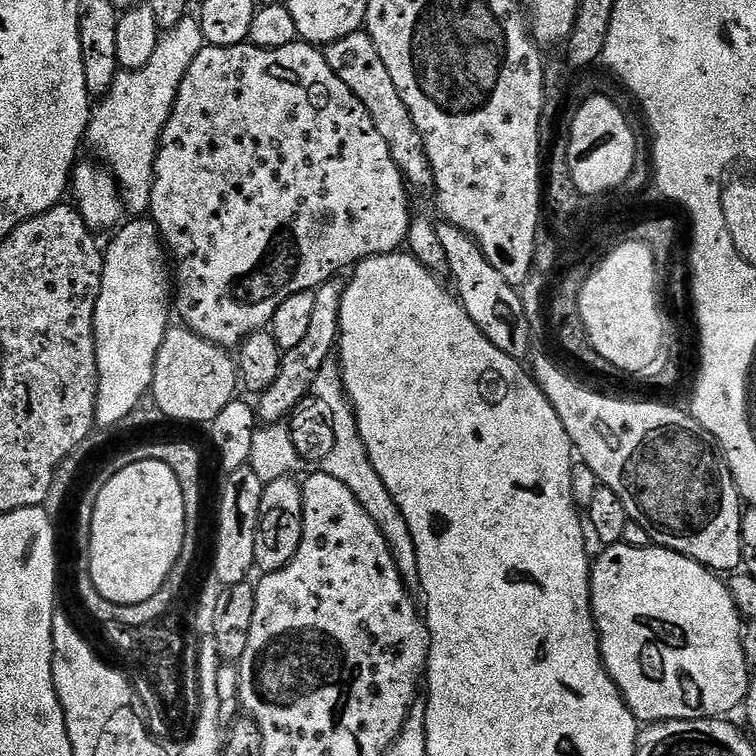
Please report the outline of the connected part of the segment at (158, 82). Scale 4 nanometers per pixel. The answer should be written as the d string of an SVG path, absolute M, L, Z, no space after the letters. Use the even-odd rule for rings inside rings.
M188 14L172 29L165 31L160 37L158 46L154 46L154 54L150 62L141 68L117 71L114 82L106 95L99 97L98 103L92 108L92 118L88 122L86 133L87 143L96 147L96 152L109 172L116 177L120 185L120 199L124 201L125 213L140 218L148 212L152 179L156 155L160 149L160 135L174 110L174 102L178 98L178 86L182 86L182 78L186 78L186 70L190 70L190 62L198 58L200 51L206 47L204 35L200 29L200 21L195 15Z

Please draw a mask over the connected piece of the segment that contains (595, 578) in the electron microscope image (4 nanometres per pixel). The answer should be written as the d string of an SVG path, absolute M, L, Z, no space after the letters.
M626 543L609 544L600 557L595 557L592 566L592 613L596 619L596 629L600 631L600 653L604 668L618 686L620 695L628 704L628 709L640 722L659 722L662 720L710 720L724 718L741 707L748 693L750 665L742 650L742 617L736 608L727 583L717 573L707 569L697 560L678 554L669 548L649 546L635 548Z

